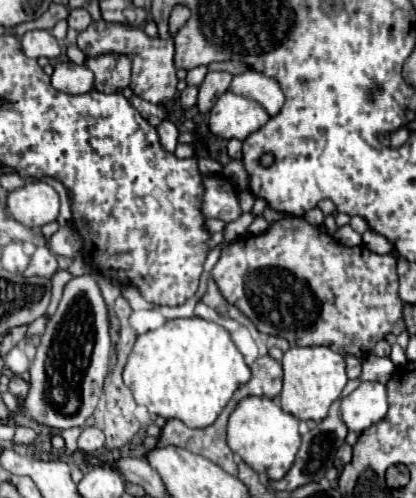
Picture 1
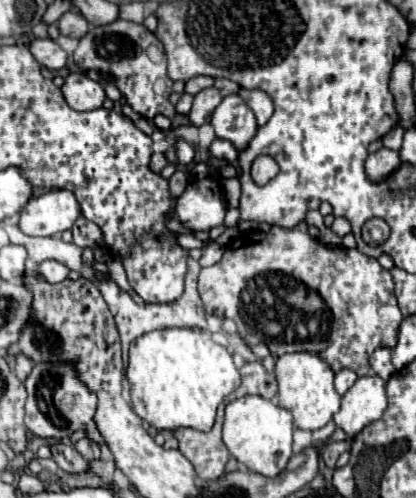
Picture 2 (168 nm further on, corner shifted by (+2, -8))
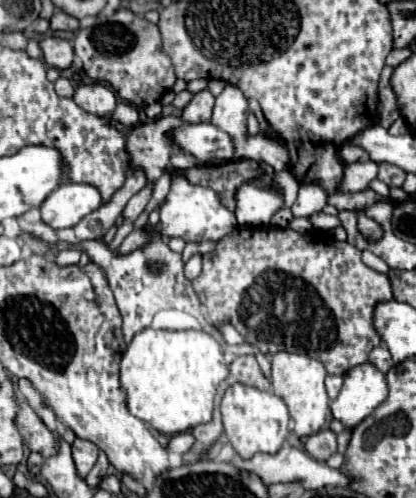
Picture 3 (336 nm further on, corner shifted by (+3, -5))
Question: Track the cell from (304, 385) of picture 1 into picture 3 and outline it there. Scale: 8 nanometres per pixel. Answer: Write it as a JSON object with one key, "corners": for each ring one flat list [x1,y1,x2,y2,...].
{"corners":[[279,351,271,359,271,367,273,367,273,377,271,377,273,393,285,401,289,415,295,421,293,431,299,437,309,437,309,435,317,433,319,429,323,429,325,421,327,421,327,413,329,413,329,397,327,397,325,385,323,385,327,371,325,371,323,363,317,359,311,359,309,355]]}

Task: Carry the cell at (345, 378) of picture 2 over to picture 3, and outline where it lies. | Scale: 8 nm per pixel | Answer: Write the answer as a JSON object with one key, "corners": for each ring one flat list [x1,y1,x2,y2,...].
{"corners":[[327,375,327,379,325,379,325,389,327,389,327,395,329,395,331,401,337,397,341,385,343,385,343,377,341,377,341,375]]}

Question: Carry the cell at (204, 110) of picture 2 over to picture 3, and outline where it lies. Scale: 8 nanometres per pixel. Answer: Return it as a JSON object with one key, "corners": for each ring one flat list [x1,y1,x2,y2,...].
{"corners":[[209,89,199,91,197,95,193,95,191,103,183,109,181,119,185,123,203,123,203,121,209,121,211,113,213,113,213,103,215,103,215,97,211,95]]}

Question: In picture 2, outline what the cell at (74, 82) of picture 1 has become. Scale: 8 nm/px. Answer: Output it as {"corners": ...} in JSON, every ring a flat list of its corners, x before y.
{"corners":[[82,72,66,76,64,86,62,86,62,94,64,94,68,106,74,108,74,110,100,108,104,98,106,98,104,88,96,80,90,80]]}

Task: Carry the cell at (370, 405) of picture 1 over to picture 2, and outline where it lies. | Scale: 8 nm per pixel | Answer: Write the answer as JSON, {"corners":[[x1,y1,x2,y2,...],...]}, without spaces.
{"corners":[[362,376,356,384,342,396,342,408,334,414,334,422,350,438,354,438,362,428,382,418,386,410,386,382,380,376]]}

